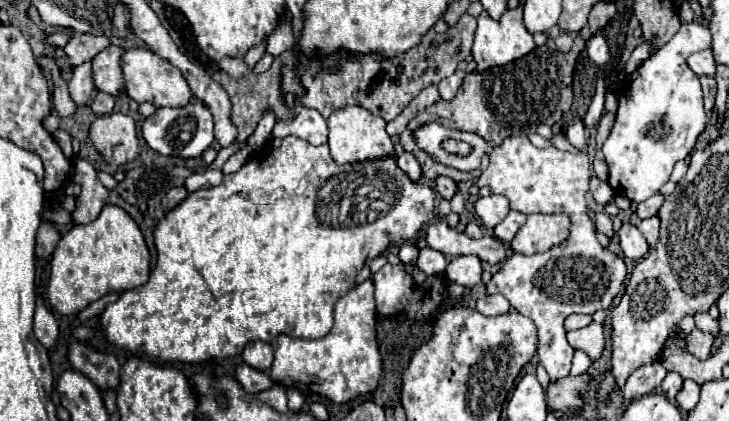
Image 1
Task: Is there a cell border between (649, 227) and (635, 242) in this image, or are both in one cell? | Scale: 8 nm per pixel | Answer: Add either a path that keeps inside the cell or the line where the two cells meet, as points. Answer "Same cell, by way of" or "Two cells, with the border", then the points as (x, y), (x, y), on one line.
Two cells, with the border (638, 228), (640, 230), (640, 233), (642, 233), (642, 235), (644, 235), (644, 237), (646, 238), (646, 241), (648, 242), (650, 249)

